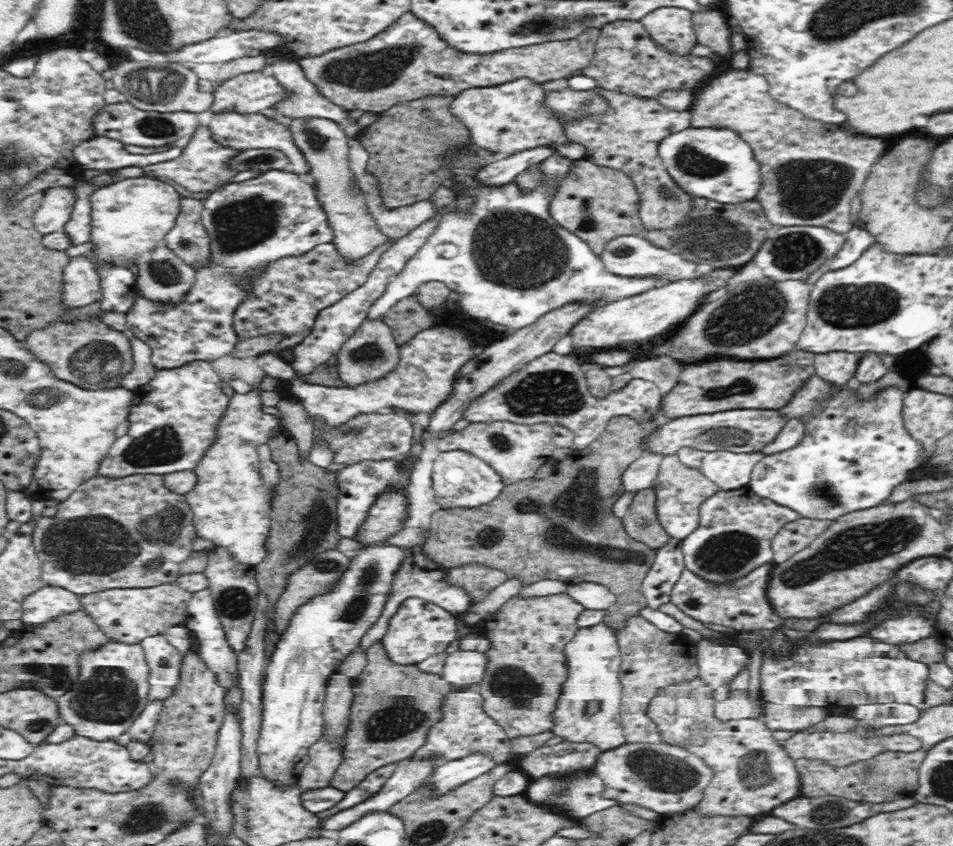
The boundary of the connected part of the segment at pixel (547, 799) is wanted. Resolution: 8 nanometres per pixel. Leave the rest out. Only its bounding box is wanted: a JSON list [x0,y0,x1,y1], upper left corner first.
[524,772,619,820]

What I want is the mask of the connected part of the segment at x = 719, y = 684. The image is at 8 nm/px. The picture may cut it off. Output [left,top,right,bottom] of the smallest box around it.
[695,639,749,701]

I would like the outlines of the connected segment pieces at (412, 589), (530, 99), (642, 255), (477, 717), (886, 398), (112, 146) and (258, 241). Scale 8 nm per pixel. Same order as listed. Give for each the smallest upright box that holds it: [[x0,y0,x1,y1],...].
[[359,540,472,650],[450,78,586,161],[599,235,703,285],[415,688,512,765],[748,376,925,521],[74,138,182,171],[125,169,332,370]]

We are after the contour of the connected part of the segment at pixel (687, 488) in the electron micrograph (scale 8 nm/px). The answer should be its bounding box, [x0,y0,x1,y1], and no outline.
[653,454,721,539]

